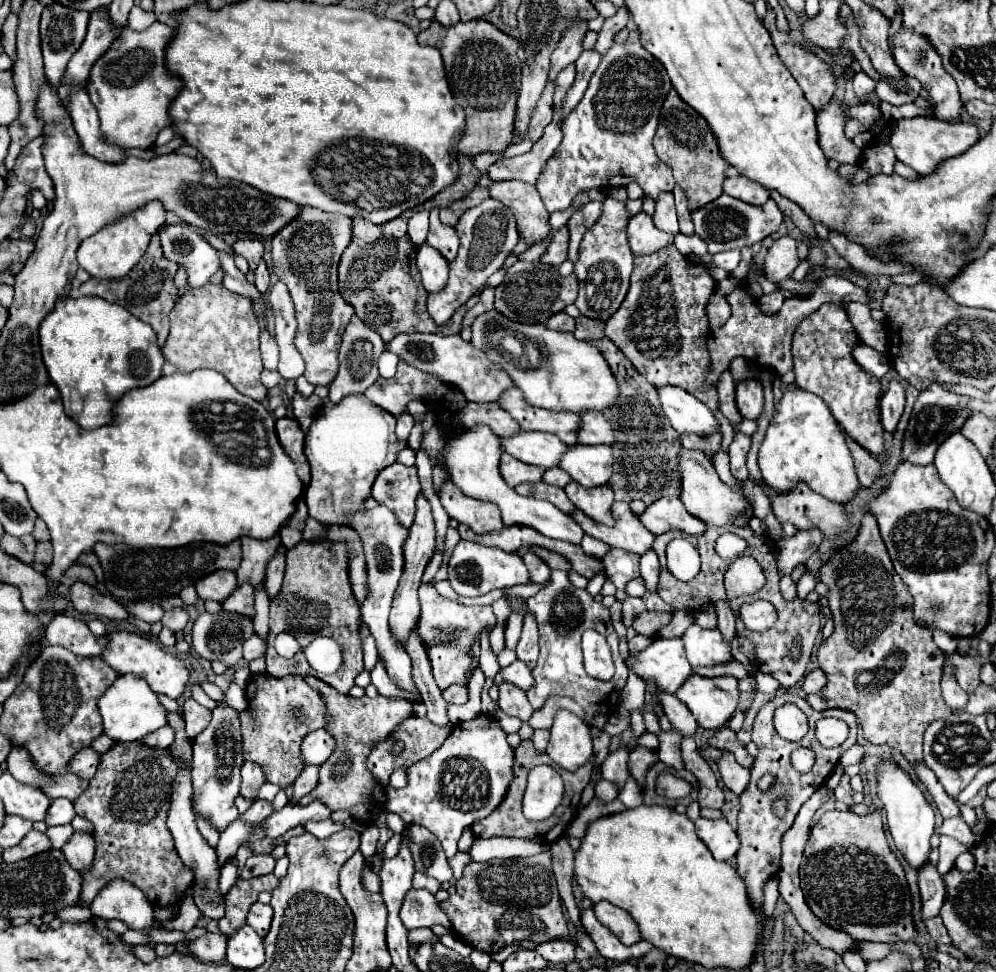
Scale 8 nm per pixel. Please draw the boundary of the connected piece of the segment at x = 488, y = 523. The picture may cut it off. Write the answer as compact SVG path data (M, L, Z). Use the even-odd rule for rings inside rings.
M450 481L440 485L440 501L452 519L468 525L474 533L488 533L504 527L496 503L466 497Z

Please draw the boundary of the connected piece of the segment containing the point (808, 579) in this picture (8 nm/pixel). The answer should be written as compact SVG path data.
M806 569L806 571L802 573L800 581L798 581L798 597L800 597L800 599L806 599L806 595L808 595L810 591L814 591L814 585L816 585L816 577Z

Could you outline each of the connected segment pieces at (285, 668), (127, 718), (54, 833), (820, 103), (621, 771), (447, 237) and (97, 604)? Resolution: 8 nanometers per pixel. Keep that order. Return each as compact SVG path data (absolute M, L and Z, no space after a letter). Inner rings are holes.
M300 541L286 553L286 575L280 593L270 601L270 633L268 653L266 653L266 671L272 677L286 677L286 675L318 675L310 663L306 661L304 649L314 641L318 635L326 635L334 639L342 647L342 667L332 675L318 675L322 681L332 683L334 689L340 693L348 693L354 687L356 675L364 669L362 665L362 647L358 637L358 617L360 607L350 591L348 571L346 571L346 549L338 543L322 541ZM290 631L300 643L300 651L292 657L280 657L274 649L274 639L278 633Z
M120 675L98 699L98 709L104 719L104 733L114 741L136 741L166 725L166 709L160 705L148 683L136 675Z
M60 825L60 827L50 827L46 833L50 833L52 841L54 841L54 847L60 849L66 841L66 837L70 837L72 833L72 825Z
M768 9L764 17L764 27L770 31L774 47L778 51L778 57L788 67L792 77L798 81L806 101L820 111L824 105L828 105L836 85L832 77L832 67L818 59L814 53L806 51L800 43L796 43L790 35L784 35L774 25L776 15L772 9Z
M622 745L616 751L608 753L606 761L602 763L602 777L608 779L608 781L618 783L620 787L624 787L624 783L628 779L628 771L626 771L628 755L630 755L630 751L628 751L626 745Z
M434 207L430 211L430 231L428 231L426 243L430 243L430 247L438 249L448 261L454 259L454 255L458 251L458 235L456 235L454 227L444 225L438 219L438 207Z
M76 581L70 587L70 603L80 613L104 615L104 617L116 619L116 621L128 619L128 611L122 607L120 601L116 601L114 597L98 593L94 587L90 587L90 585L82 583L82 581Z

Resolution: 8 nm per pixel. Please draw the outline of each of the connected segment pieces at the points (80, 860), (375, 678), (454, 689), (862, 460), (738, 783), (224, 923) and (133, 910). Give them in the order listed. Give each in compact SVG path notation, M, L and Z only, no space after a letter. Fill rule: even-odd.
M72 833L72 837L62 847L66 859L72 867L76 867L80 873L90 867L94 859L94 839L88 833Z
M378 655L376 667L372 669L372 683L376 685L376 689L378 689L380 695L386 695L386 697L404 697L404 699L408 699L408 695L402 695L402 691L398 691L398 687L394 687L394 683L392 683L390 677L386 675L386 669L384 669L384 663L382 663L382 657L380 657L380 655Z
M452 685L452 687L444 689L442 695L444 695L444 699L450 705L460 705L460 703L466 703L468 701L468 689L466 687L458 687L458 685Z
M838 425L840 431L844 433L846 437L846 445L852 453L852 459L854 459L854 467L856 467L856 473L858 473L858 479L860 479L860 485L862 487L870 487L874 483L874 479L880 475L880 463L876 461L876 457L872 457L864 447L860 447L846 431L842 425Z
M726 749L722 751L722 755L720 755L720 759L716 763L718 763L718 769L720 769L724 785L732 793L740 795L746 789L748 781L750 781L750 771L740 767L740 763L734 759L734 755L730 751L726 751Z
M274 875L254 877L254 879L238 879L236 885L226 893L226 915L220 919L220 931L224 935L234 933L234 929L246 925L246 915L256 903L260 891L276 889L278 879Z
M114 881L110 883L106 889L102 889L96 897L96 901L90 905L90 911L100 917L100 915L108 915L110 919L120 919L128 925L128 929L134 929L134 931L142 931L150 937L152 943L166 943L166 945L174 945L174 943L180 943L182 939L196 939L201 937L207 930L201 927L195 927L192 931L182 933L182 931L166 931L162 927L162 923L154 917L154 907L148 903L148 899L142 895L142 891L138 891L138 887L132 887L130 883L126 881Z

